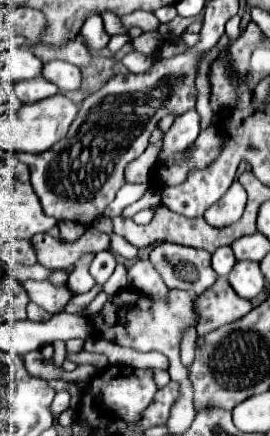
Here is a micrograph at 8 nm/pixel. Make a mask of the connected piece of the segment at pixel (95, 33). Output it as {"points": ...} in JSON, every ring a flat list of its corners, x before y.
{"points":[[89,16,89,18,85,20,83,28,81,28,81,34,83,34,83,38,85,38,87,48,93,48,93,50,99,50,99,48,107,46,107,42,109,42,109,38,111,38,111,36,105,32,105,28,103,28,101,16]]}

